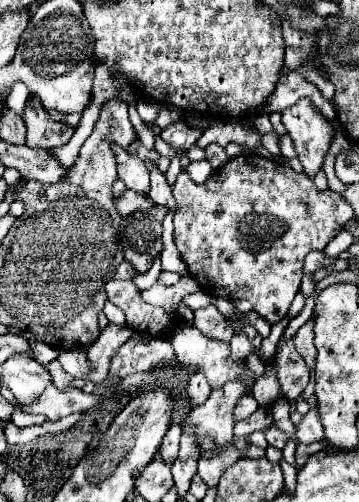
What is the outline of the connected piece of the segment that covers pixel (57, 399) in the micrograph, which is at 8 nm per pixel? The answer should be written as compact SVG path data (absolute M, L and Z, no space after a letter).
M48 386L46 394L32 404L32 408L22 408L24 412L36 412L46 414L48 420L60 420L72 412L84 412L92 406L102 404L104 400L96 394L84 394L82 390L70 390L70 392L58 392L56 386Z

